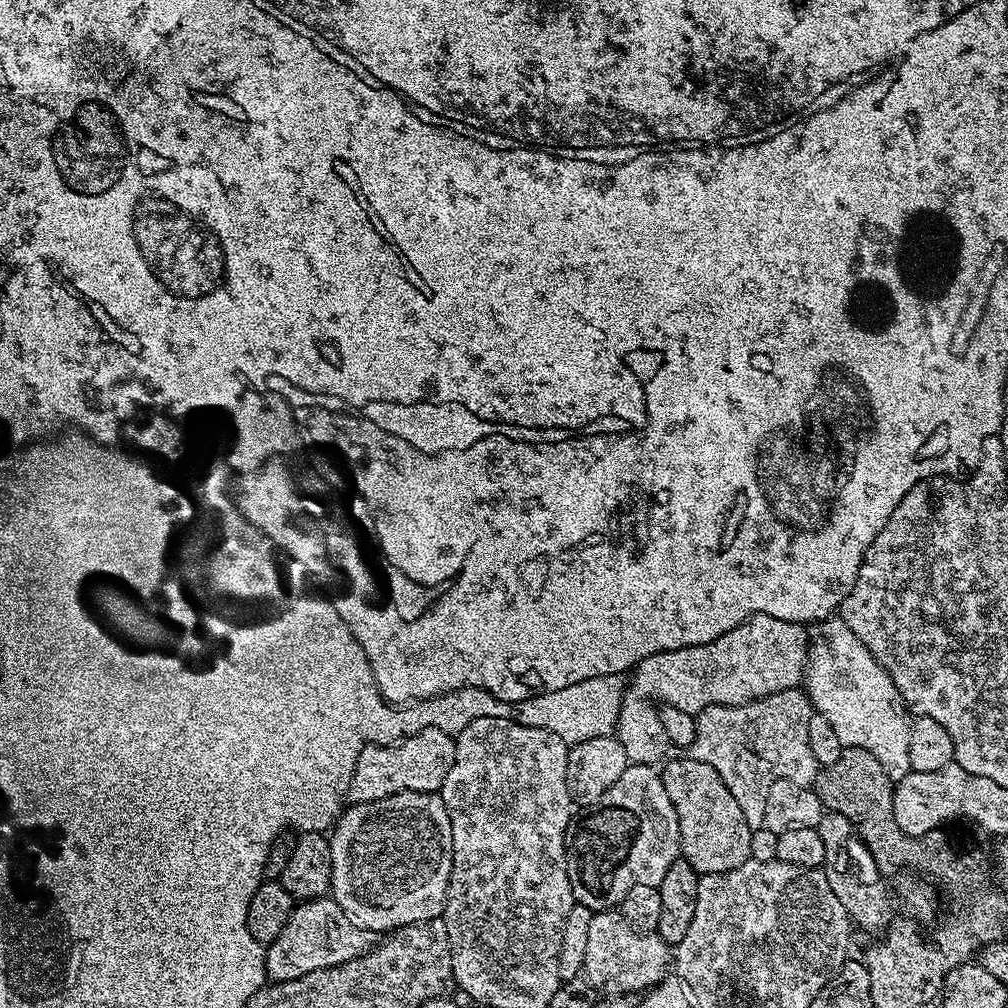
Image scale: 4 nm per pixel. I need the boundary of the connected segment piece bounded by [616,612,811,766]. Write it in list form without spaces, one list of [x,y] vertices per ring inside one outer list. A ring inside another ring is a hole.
[[[759,612],[713,642],[650,655],[632,674],[619,712],[616,737],[620,741],[632,740],[632,744],[623,746],[629,761],[656,766],[672,748],[659,713],[654,708],[652,711],[646,701],[658,700],[660,704],[673,705],[696,715],[710,706],[744,705],[795,688],[803,681],[810,644],[810,632],[805,625]],[[660,744],[664,744],[664,748],[660,748]]]

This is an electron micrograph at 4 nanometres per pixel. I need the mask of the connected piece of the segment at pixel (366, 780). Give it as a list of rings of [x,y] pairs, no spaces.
[[[440,726],[422,730],[399,744],[370,744],[358,758],[347,799],[352,804],[369,804],[399,792],[439,793],[455,761],[456,741],[453,733]]]

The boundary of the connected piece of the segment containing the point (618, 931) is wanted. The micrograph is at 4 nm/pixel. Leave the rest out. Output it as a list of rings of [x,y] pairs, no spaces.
[[[618,910],[593,912],[583,975],[604,994],[643,994],[670,972],[670,946],[655,932],[639,932]]]

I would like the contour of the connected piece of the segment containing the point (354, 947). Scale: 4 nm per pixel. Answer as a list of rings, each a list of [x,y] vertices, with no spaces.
[[[331,898],[305,900],[297,903],[290,914],[290,922],[286,922],[282,934],[267,945],[264,957],[268,980],[297,980],[314,970],[326,970],[330,966],[338,966],[358,958],[363,952],[370,951],[377,943],[377,933],[369,928],[360,928],[344,913],[342,906]]]

